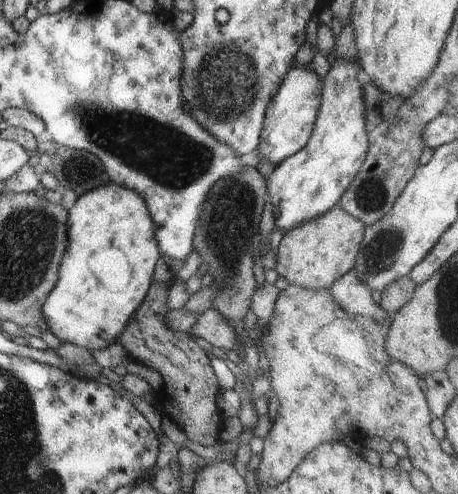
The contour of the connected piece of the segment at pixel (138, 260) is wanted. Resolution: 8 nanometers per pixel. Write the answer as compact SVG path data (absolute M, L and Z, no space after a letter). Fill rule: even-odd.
M110 181L77 197L75 204L69 209L67 227L69 245L60 263L57 285L43 303L43 315L47 319L47 329L61 342L81 345L91 352L101 350L109 347L123 333L129 317L143 303L154 281L155 263L162 256L155 237L155 223L141 195ZM107 247L119 249L127 259L121 263L117 261L115 265L111 265L111 261L95 261L95 251Z

